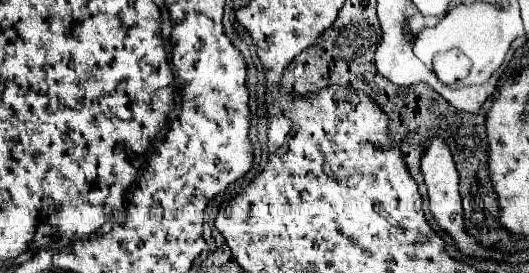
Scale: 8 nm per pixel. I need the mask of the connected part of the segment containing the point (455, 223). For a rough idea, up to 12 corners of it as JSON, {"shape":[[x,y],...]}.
{"shape":[[435,135],[421,173],[429,209],[459,251],[491,249],[465,231],[459,173],[449,145]]}

